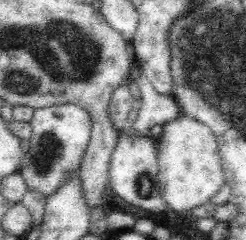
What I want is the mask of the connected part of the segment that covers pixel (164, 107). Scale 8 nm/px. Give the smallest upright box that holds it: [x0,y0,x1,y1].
[129,60,182,136]

